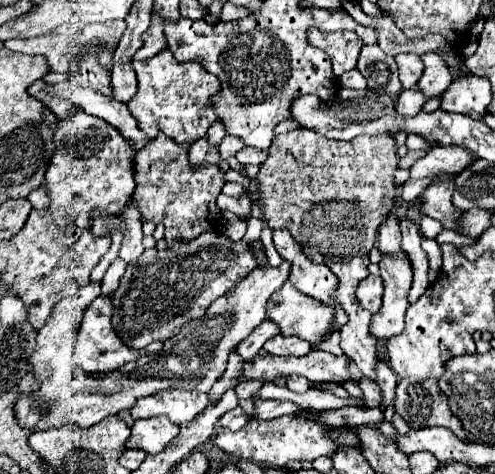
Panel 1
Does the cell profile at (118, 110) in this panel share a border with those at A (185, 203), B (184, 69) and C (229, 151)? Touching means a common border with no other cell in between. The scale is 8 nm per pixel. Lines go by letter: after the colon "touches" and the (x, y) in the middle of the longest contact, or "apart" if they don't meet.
A: touches (142, 147)
B: touches (137, 122)
C: apart

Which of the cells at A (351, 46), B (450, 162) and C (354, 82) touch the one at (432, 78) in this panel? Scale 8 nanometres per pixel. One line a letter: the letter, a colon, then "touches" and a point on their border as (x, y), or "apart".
A: apart
B: apart
C: apart

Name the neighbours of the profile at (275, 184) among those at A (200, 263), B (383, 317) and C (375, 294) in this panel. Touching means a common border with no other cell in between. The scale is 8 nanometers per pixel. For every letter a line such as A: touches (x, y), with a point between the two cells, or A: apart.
A: apart
B: touches (370, 329)
C: touches (357, 300)

